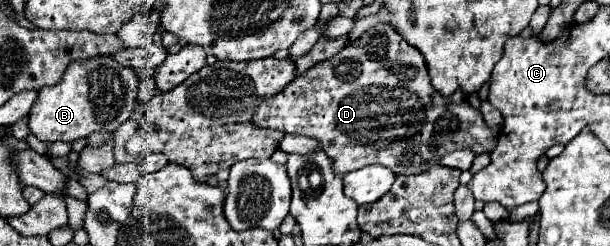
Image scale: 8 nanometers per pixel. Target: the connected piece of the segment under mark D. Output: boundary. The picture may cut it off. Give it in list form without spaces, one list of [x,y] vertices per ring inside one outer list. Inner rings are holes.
[[[378,24],[366,30],[358,42],[350,42],[336,56],[318,62],[308,72],[296,76],[282,92],[264,100],[250,120],[258,128],[314,136],[322,144],[326,156],[330,156],[336,174],[348,174],[370,164],[382,164],[396,176],[422,174],[438,164],[448,152],[470,148],[472,152],[482,154],[492,152],[498,144],[482,114],[466,102],[462,92],[448,98],[434,90],[424,56],[402,36],[398,36],[390,24]]]

